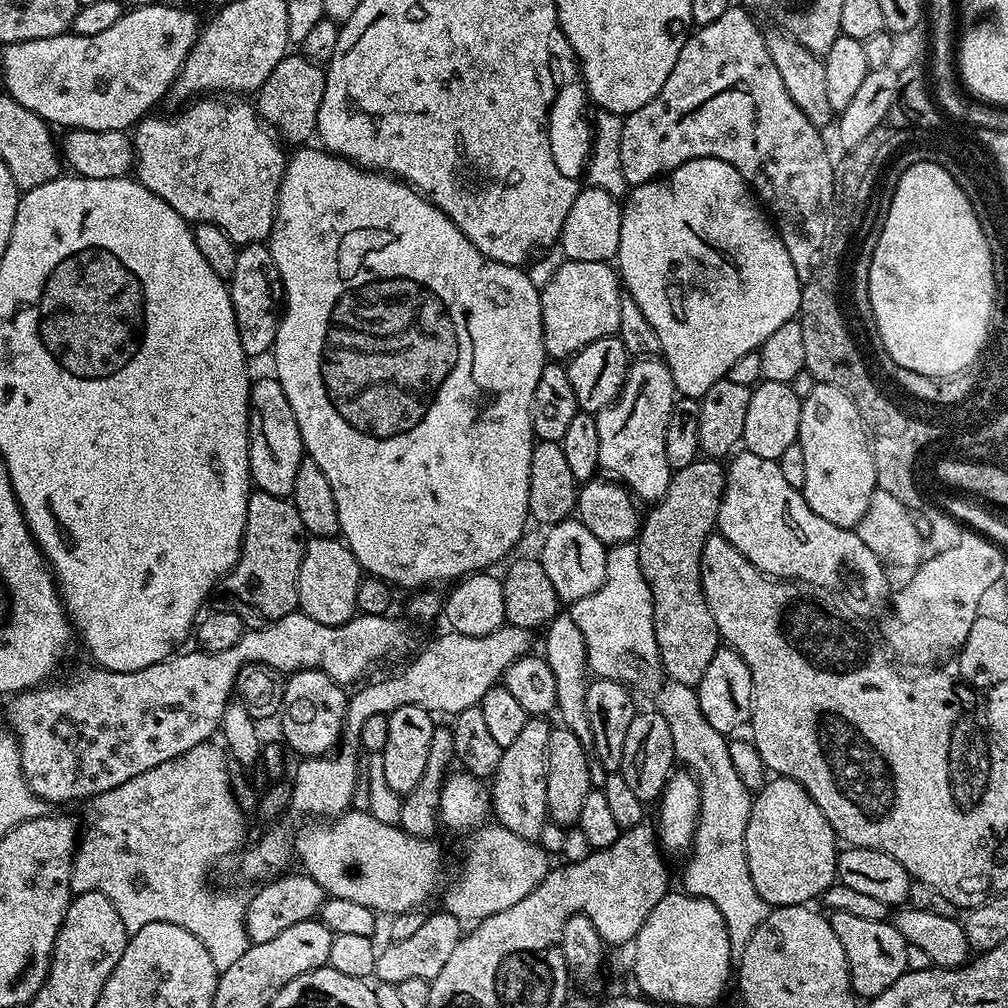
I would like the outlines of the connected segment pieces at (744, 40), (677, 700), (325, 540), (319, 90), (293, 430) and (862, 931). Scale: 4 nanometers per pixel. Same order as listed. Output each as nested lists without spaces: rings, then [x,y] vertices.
[[[729,6],[726,14],[722,18],[710,22],[706,26],[696,28],[689,35],[687,42],[682,46],[682,54],[678,54],[678,62],[674,62],[674,70],[670,70],[670,78],[666,78],[666,83],[662,85],[662,90],[646,102],[638,110],[631,112],[624,117],[622,126],[622,174],[626,174],[626,182],[630,186],[645,184],[658,176],[663,176],[665,172],[673,172],[678,166],[682,166],[687,160],[694,158],[718,158],[722,162],[730,162],[742,174],[742,178],[747,182],[749,188],[758,197],[761,205],[766,209],[776,232],[782,238],[782,246],[786,246],[786,254],[790,254],[790,262],[794,262],[794,270],[798,270],[798,278],[801,282],[807,282],[813,273],[814,265],[822,252],[822,238],[825,237],[826,218],[830,210],[832,191],[834,190],[834,167],[833,157],[828,157],[828,152],[824,149],[824,140],[820,137],[821,129],[798,110],[794,98],[786,94],[786,85],[782,82],[782,74],[778,74],[778,66],[774,66],[774,58],[770,58],[770,50],[764,41],[765,33],[760,32],[760,28],[755,24],[753,13],[747,7]]]
[[[635,543],[613,545],[608,551],[606,562],[606,578],[602,587],[594,593],[571,603],[569,613],[582,632],[588,655],[587,671],[593,677],[602,680],[618,680],[633,689],[645,688],[648,692],[656,692],[655,711],[666,718],[670,726],[670,734],[674,738],[674,754],[677,761],[696,777],[700,783],[700,814],[696,824],[696,833],[690,845],[692,857],[684,868],[683,891],[698,899],[708,899],[718,908],[729,935],[729,944],[733,953],[744,951],[746,942],[758,930],[758,926],[766,919],[770,905],[761,898],[758,890],[754,890],[754,882],[750,878],[750,866],[746,862],[746,826],[750,822],[753,793],[738,778],[738,770],[730,762],[729,741],[725,733],[714,730],[706,716],[702,714],[702,706],[696,697],[695,688],[687,688],[685,684],[676,684],[666,679],[660,667],[660,651],[654,634],[654,606],[650,586],[642,574],[642,566],[638,558]]]
[[[336,536],[311,537],[304,545],[302,566],[298,570],[296,598],[299,611],[326,626],[345,624],[357,615],[356,599],[361,579],[360,564],[343,539]]]
[[[291,53],[278,62],[256,93],[256,109],[263,121],[280,120],[279,135],[294,146],[307,143],[315,135],[318,107],[325,93],[325,69],[301,53]]]
[[[272,374],[262,377],[261,380],[253,379],[248,390],[248,453],[253,485],[266,494],[291,497],[298,466],[302,466],[306,453],[302,430],[298,430],[298,418],[294,418],[294,410],[290,410],[290,402],[286,402],[286,390],[282,390],[282,386]]]
[[[832,912],[830,919],[834,934],[838,934],[838,942],[842,942],[842,950],[846,950],[848,973],[857,997],[871,998],[882,994],[886,986],[894,986],[894,982],[898,982],[898,978],[908,971],[906,950],[909,944],[888,920],[858,918],[845,912]]]

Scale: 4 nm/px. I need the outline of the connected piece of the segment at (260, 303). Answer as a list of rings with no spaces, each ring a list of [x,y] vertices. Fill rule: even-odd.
[[[267,243],[243,245],[234,258],[234,274],[228,284],[228,293],[234,306],[234,318],[238,326],[238,338],[242,342],[245,357],[271,353],[276,343],[282,315],[284,283],[278,274],[274,254]]]

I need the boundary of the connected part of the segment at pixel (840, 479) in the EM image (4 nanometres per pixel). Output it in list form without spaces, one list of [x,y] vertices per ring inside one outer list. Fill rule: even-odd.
[[[816,383],[814,390],[810,390],[810,394],[806,394],[806,398],[800,402],[798,434],[798,443],[806,465],[806,482],[802,491],[810,510],[814,510],[814,514],[819,514],[821,518],[826,518],[826,522],[834,522],[834,526],[855,529],[877,490],[872,445],[858,406],[854,406],[852,399],[838,386]]]

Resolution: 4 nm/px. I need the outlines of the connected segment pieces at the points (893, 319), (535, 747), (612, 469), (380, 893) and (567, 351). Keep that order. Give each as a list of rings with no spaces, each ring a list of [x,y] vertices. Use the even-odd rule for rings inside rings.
[[[910,166],[910,170],[906,170],[906,175],[904,175],[904,183],[898,183],[898,191],[896,191],[896,205],[890,209],[890,214],[888,215],[888,229],[882,234],[882,238],[878,238],[876,247],[874,247],[873,260],[870,262],[869,270],[869,298],[870,306],[873,307],[873,316],[877,322],[878,334],[881,335],[882,342],[884,343],[886,351],[889,352],[890,358],[894,360],[898,365],[904,366],[908,370],[917,371],[918,374],[924,376],[931,376],[935,378],[951,378],[960,375],[960,373],[967,371],[973,367],[972,361],[970,360],[970,354],[976,353],[976,347],[978,347],[978,342],[980,341],[980,332],[984,328],[984,323],[986,322],[986,310],[990,304],[991,297],[991,282],[992,280],[988,277],[988,271],[986,270],[986,249],[984,244],[987,242],[986,234],[983,233],[983,228],[977,227],[972,220],[972,214],[970,213],[970,206],[967,202],[963,200],[960,196],[960,192],[954,191],[954,185],[951,184],[946,178],[943,178],[942,174],[933,168],[921,168],[920,166]]]
[[[530,718],[518,739],[506,746],[496,771],[490,777],[492,812],[495,819],[506,830],[522,838],[536,842],[540,831],[549,823],[548,803],[546,802],[546,770],[548,769],[548,743],[553,730],[551,723],[544,718]]]
[[[640,358],[629,367],[616,403],[595,413],[599,467],[631,489],[641,501],[659,502],[672,481],[674,470],[666,462],[666,426],[677,399],[672,375],[663,359]]]
[[[349,810],[341,812],[339,816],[329,819],[327,822],[308,822],[304,829],[297,836],[294,836],[294,856],[298,861],[299,867],[310,877],[314,878],[314,882],[318,882],[318,886],[322,886],[328,896],[337,896],[338,898],[347,898],[349,902],[358,902],[362,906],[372,909],[377,914],[395,914],[397,912],[410,912],[419,909],[420,904],[424,904],[436,891],[440,888],[440,879],[444,876],[444,856],[440,853],[440,848],[435,843],[435,839],[429,838],[423,840],[417,836],[411,836],[403,832],[397,825],[387,825],[386,822],[380,822],[374,818],[367,810]]]
[[[589,258],[586,261],[565,259],[564,265],[540,288],[542,302],[542,334],[545,353],[553,361],[567,361],[582,346],[598,342],[598,338],[616,335],[618,306],[622,285],[617,269],[611,263]]]

